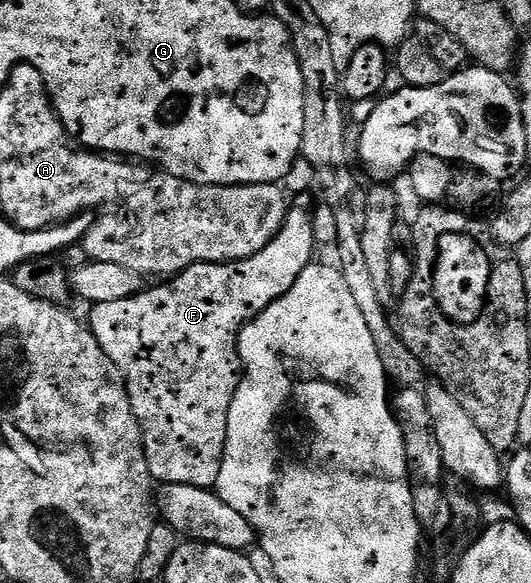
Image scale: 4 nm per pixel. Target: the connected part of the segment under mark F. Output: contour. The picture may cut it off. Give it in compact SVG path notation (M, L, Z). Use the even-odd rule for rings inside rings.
M308 195L295 198L284 216L280 233L274 235L258 255L250 255L241 261L191 265L167 283L157 284L160 285L157 289L148 287L130 299L91 306L92 333L128 386L132 410L144 432L144 454L153 482L189 484L209 490L215 486L222 467L228 411L242 376L238 364L238 338L245 325L266 311L270 303L282 299L282 295L298 283L305 267L313 264L312 252L317 252L318 246L312 222L314 201L310 198Z

